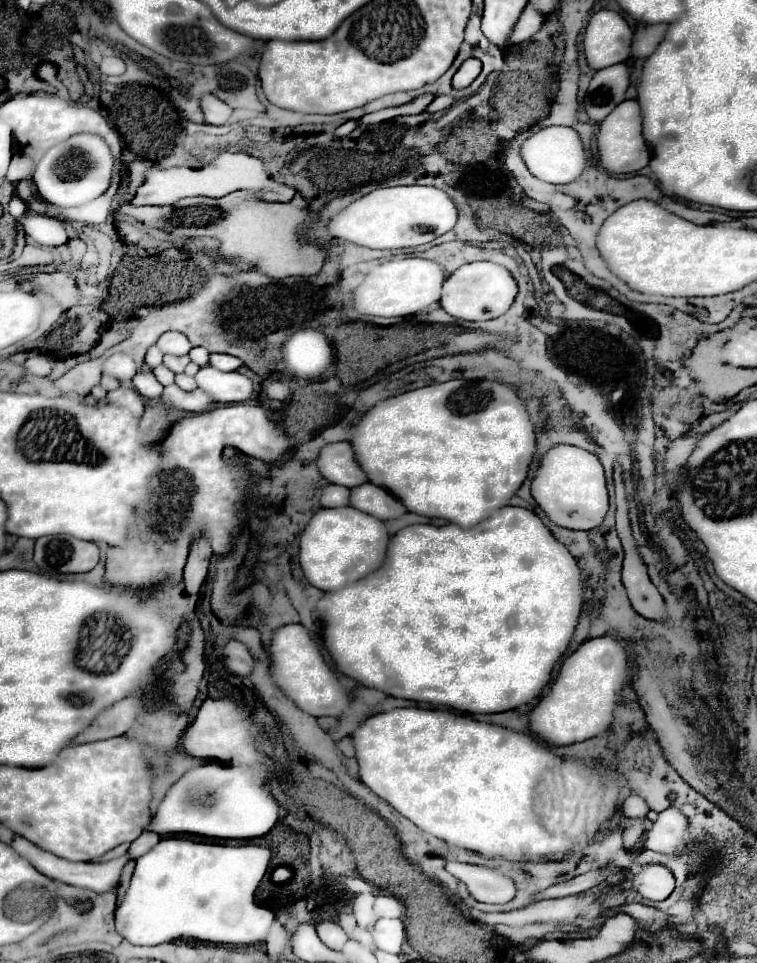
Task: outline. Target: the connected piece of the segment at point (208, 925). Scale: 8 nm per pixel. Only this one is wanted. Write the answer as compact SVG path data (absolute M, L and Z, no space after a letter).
M161 839L149 853L141 855L135 863L135 871L129 889L115 911L117 933L133 945L159 945L175 939L195 939L207 943L225 945L255 945L263 943L275 917L271 913L255 911L253 893L261 883L271 851L257 845L217 845L195 843L189 839Z

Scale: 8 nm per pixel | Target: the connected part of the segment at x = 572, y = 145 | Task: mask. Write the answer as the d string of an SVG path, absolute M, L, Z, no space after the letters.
M571 127L539 129L537 133L533 133L529 139L525 139L521 143L521 159L537 179L547 181L547 183L557 183L557 185L575 181L587 165L587 155L585 155L583 143L579 139L577 131L573 131Z

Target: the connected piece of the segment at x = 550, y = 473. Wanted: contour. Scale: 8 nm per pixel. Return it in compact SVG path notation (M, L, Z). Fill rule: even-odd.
M555 445L543 455L531 481L531 495L547 517L565 529L593 529L601 525L609 507L603 465L595 455L573 445Z

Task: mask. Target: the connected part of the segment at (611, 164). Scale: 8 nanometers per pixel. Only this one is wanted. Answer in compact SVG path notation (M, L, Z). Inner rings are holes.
M637 101L619 103L601 123L597 131L597 149L601 165L615 175L627 175L643 169L649 163L649 149L641 133L641 113Z

